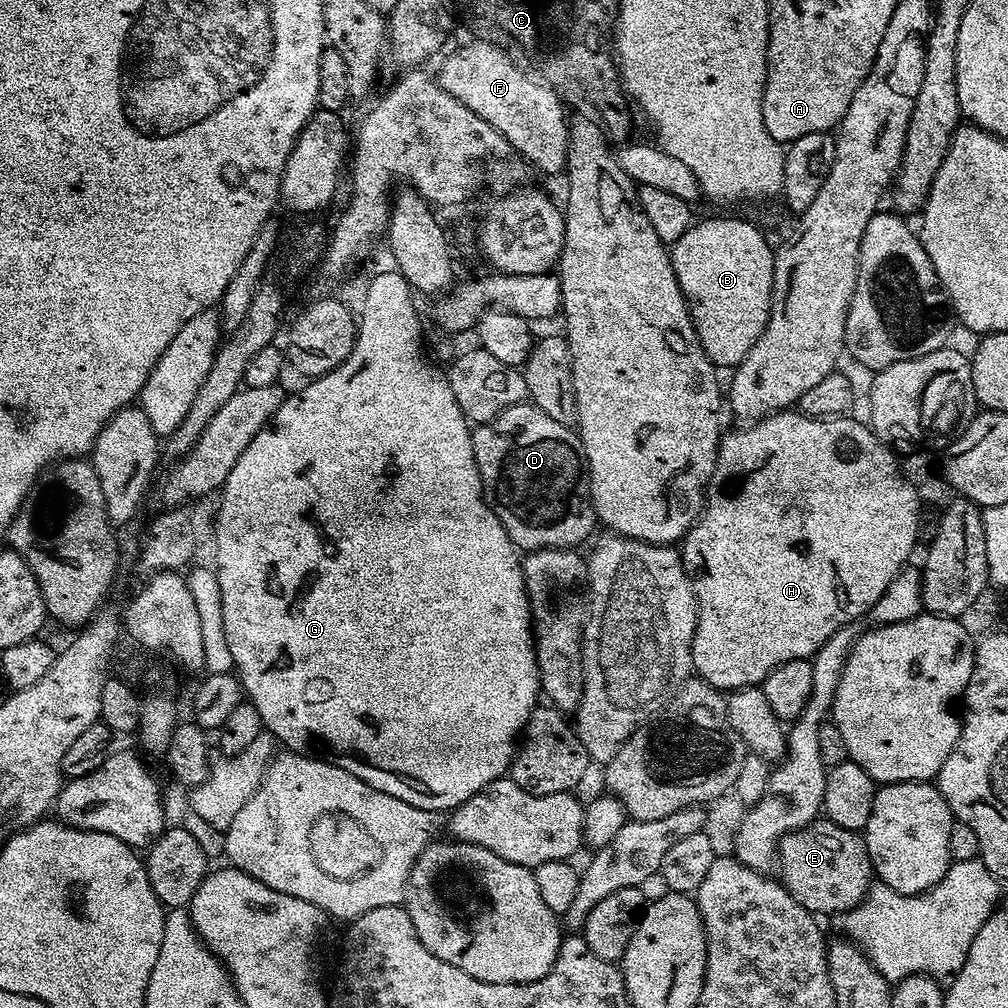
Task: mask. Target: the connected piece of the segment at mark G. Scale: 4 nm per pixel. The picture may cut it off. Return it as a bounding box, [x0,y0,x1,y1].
[214,270,540,814]

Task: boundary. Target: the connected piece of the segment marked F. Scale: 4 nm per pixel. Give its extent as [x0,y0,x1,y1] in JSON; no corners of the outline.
[436,38,569,174]

